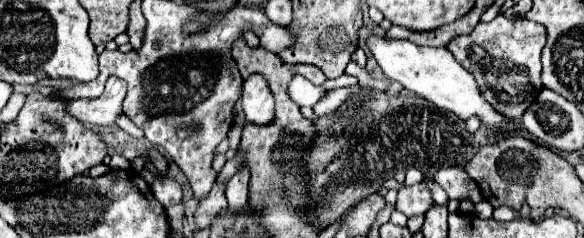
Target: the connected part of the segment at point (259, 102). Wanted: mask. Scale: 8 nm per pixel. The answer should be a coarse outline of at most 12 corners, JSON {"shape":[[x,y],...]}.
{"shape":[[264,78],[244,80],[246,122],[274,120],[274,96]]}

